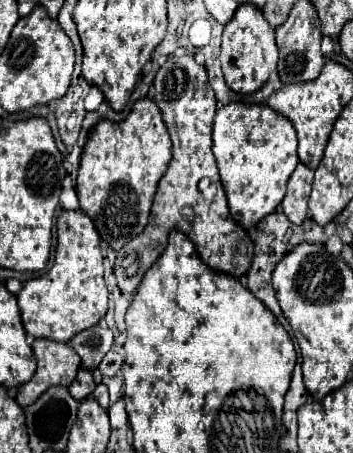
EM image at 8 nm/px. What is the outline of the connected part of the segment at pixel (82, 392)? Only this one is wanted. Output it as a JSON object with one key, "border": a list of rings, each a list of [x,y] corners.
{"border":[[[80,369],[78,371],[78,377],[74,379],[74,383],[70,385],[70,395],[76,399],[76,401],[84,401],[86,397],[92,395],[96,383],[92,379],[92,373],[86,373],[86,369]]]}

